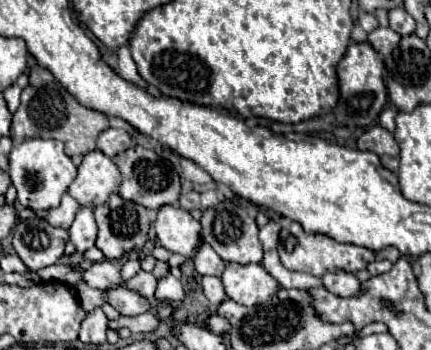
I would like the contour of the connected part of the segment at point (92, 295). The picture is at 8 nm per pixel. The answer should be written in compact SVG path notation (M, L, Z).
M78 283L78 285L74 285L74 289L78 293L78 301L82 301L82 309L92 311L94 307L104 305L104 293L100 289L92 289L86 283Z

